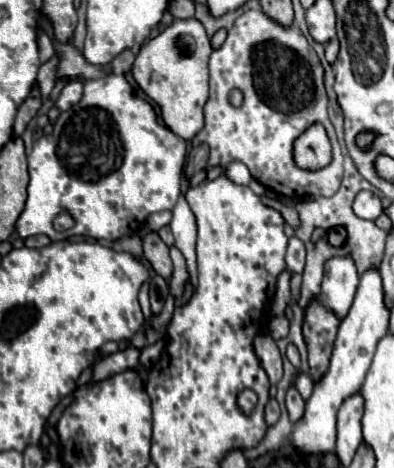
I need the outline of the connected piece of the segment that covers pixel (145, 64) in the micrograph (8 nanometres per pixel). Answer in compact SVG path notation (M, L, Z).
M174 19L158 37L140 47L132 65L138 87L160 107L164 125L184 141L190 141L204 127L210 53L210 39L198 19Z

